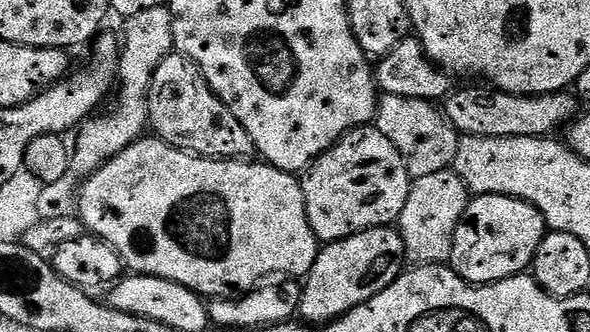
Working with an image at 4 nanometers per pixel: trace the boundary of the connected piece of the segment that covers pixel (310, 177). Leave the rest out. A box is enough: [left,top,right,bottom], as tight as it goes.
[301,124,412,243]

